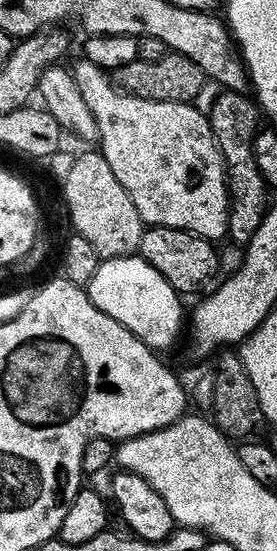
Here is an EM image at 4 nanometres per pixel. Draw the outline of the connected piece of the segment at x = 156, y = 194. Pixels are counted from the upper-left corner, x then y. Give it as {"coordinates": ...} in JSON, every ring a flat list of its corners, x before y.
{"coordinates":[[80,59,76,66,71,66,70,72,72,78,78,83,78,91,82,91,82,99,86,99,86,107,90,107,90,111,96,120,96,131,98,134,99,156,106,159,106,163,110,167,110,171,114,171,114,175,118,175,118,183,122,183,122,187,126,187,126,191,130,195,130,199,134,199,134,207,138,207,138,215,145,226,151,227,161,225,162,227,174,227,175,229,185,229,191,233,202,235,206,240,216,243,219,237,222,238,228,231,228,207,230,204,230,186,226,176,226,166,224,164,224,156,220,154,220,149,216,145,216,136,212,133,212,124,208,122,207,116,202,112,199,113,195,108,195,104,189,103,158,103,154,99,138,99,132,97,128,93,122,93,116,88,113,78,109,76,105,70,100,69,98,65]]}

